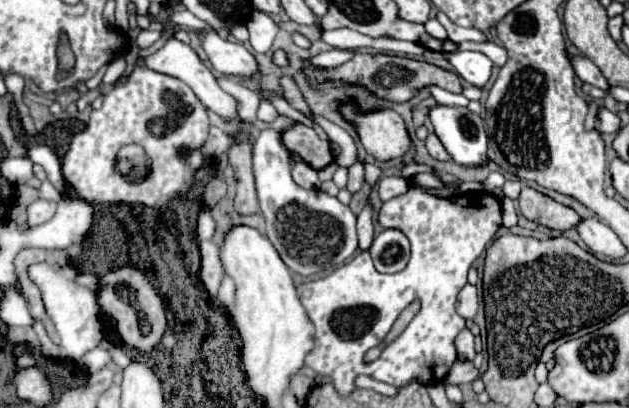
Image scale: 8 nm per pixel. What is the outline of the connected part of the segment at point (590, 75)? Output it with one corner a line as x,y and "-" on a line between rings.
569,56
571,58
571,64
575,68
575,74
587,82
587,84
593,84
601,90
609,90
609,82
607,78
601,74
601,70
589,60
589,58
577,58
577,56

